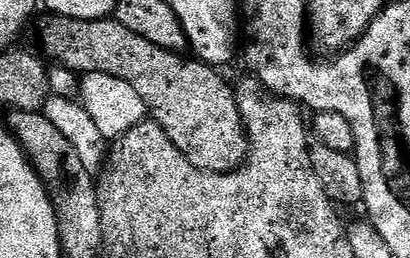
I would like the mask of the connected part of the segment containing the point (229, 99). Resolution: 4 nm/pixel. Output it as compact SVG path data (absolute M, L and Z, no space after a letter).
M49 16L47 18L49 19L41 26L42 48L40 47L40 49L50 63L71 69L80 76L89 73L106 73L107 76L117 77L119 80L131 84L131 87L135 88L135 91L142 97L145 109L151 115L152 121L159 123L163 128L163 132L167 132L167 136L175 144L175 148L179 148L179 152L183 152L183 156L187 156L187 160L191 160L191 164L195 164L195 168L206 170L207 172L215 172L216 174L228 174L230 170L238 169L241 163L244 162L246 156L249 154L249 135L245 133L245 121L237 103L234 87L231 85L231 82L229 86L228 80L221 75L222 71L220 69L214 68L208 63L198 60L196 57L188 56L189 58L184 58L186 56L184 53L168 50L167 48L159 48L159 44L151 44L151 40L143 40L143 36L135 36L135 32L130 32L128 28L123 28L123 24L119 24L117 19L112 16L91 20L71 19L60 16Z

